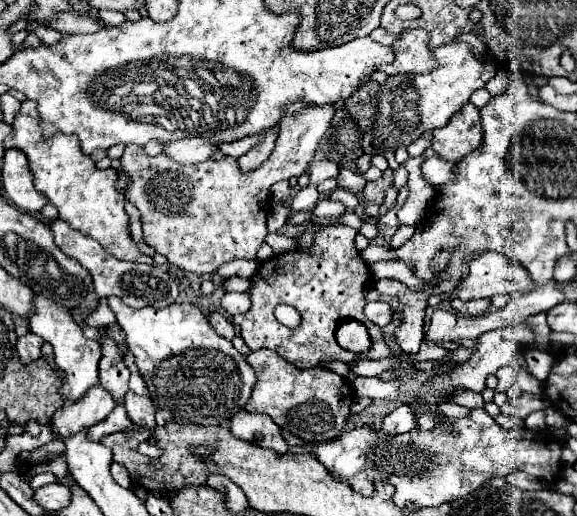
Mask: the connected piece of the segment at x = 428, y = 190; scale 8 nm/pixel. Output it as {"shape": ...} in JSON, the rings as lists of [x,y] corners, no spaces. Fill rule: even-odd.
{"shape":[[[409,158],[405,162],[407,170],[409,170],[409,196],[405,200],[405,204],[397,210],[397,218],[401,226],[415,226],[419,222],[419,218],[429,210],[431,200],[435,198],[435,188],[429,182],[423,182],[423,178],[419,176],[419,164],[425,158]]]}

